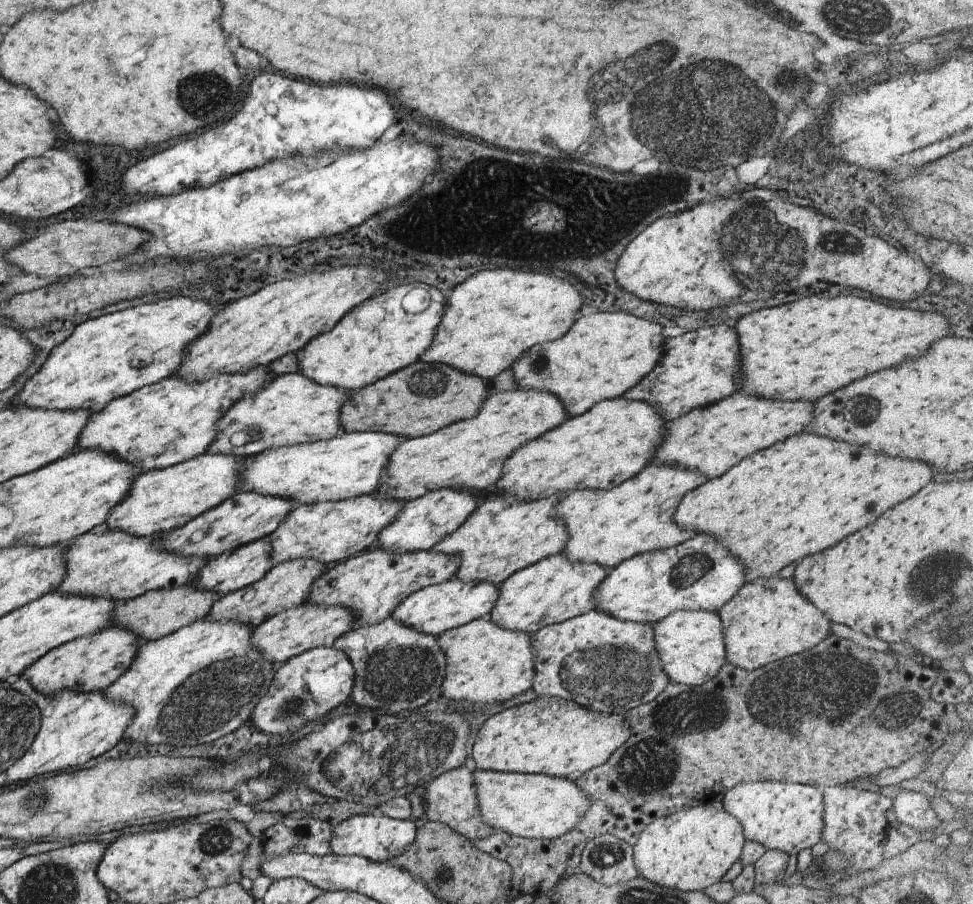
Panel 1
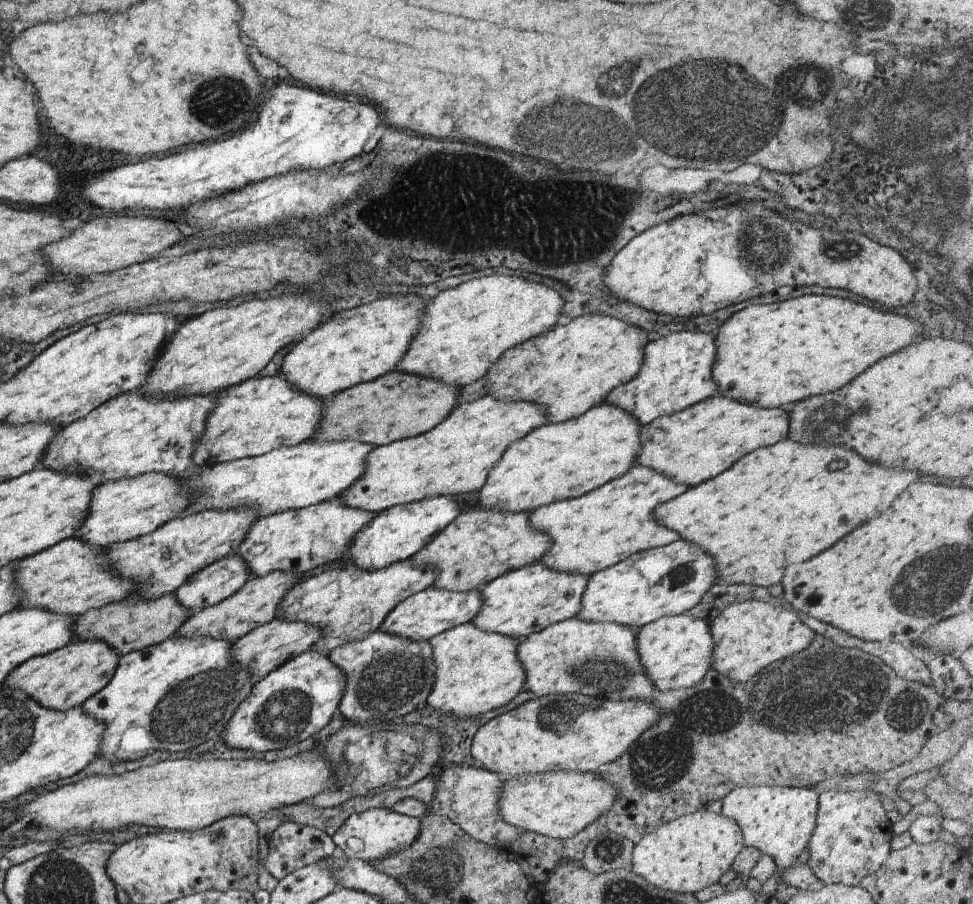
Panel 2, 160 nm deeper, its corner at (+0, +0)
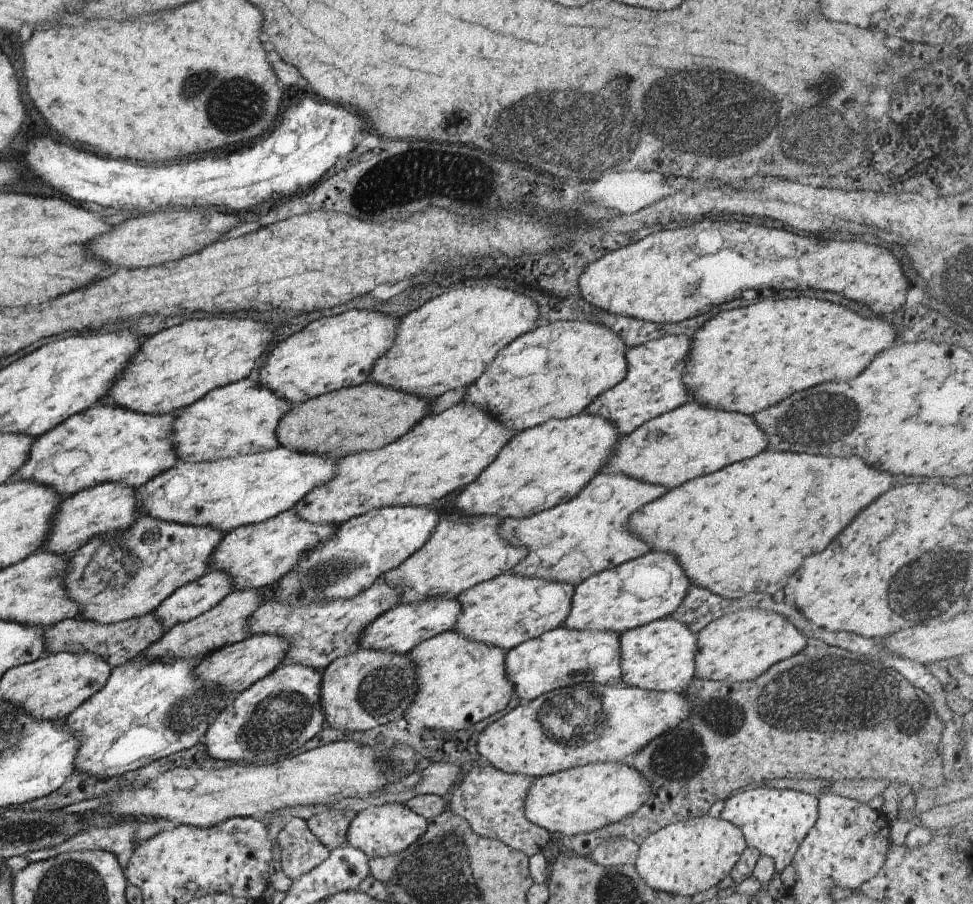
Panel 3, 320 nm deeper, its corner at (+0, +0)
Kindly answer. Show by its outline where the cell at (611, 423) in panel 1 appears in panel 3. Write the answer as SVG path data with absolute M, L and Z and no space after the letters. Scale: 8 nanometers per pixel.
M579 413L566 419L549 419L543 424L534 426L530 429L517 431L511 438L497 451L495 458L474 478L467 486L456 496L454 501L454 510L458 513L459 517L471 518L471 517L482 517L482 516L496 516L498 519L504 518L523 518L531 516L532 514L541 512L545 509L550 509L555 505L567 502L570 498L577 496L577 493L585 486L586 482L595 474L600 472L600 468L606 463L607 457L614 453L614 444L617 439L621 436L617 432L616 427L613 423L610 423L603 417L597 415L588 415L587 413Z

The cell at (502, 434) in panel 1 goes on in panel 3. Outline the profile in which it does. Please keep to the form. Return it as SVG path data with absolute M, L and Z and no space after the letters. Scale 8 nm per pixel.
M461 402L443 412L423 416L397 440L377 450L339 457L334 464L333 476L324 485L311 488L297 499L292 508L302 521L338 526L350 518L387 505L407 507L433 504L435 500L441 500L443 496L467 486L477 478L513 434L515 431L510 431L476 406Z

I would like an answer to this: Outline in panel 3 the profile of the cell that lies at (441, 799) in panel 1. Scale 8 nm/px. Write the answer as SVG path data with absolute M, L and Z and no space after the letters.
M484 762L471 764L465 768L465 774L459 780L459 784L455 785L446 796L447 809L467 821L475 834L490 839L497 839L529 857L542 851L549 840L548 832L544 828L529 822L529 819L524 815L524 800L533 781L534 777L529 775L506 773Z

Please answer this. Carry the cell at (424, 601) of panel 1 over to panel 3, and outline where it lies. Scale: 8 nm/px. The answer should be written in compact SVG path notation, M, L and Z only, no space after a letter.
M425 599L414 603L398 602L393 608L386 610L374 618L361 632L358 646L361 650L372 649L398 655L407 655L420 642L434 637L443 631L451 630L460 605L455 599Z

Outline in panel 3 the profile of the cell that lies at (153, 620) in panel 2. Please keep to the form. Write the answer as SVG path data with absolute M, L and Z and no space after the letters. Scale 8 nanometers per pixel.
M152 612L118 623L101 624L71 617L42 627L45 653L91 653L104 659L110 668L131 662L139 653L152 645L165 632Z

